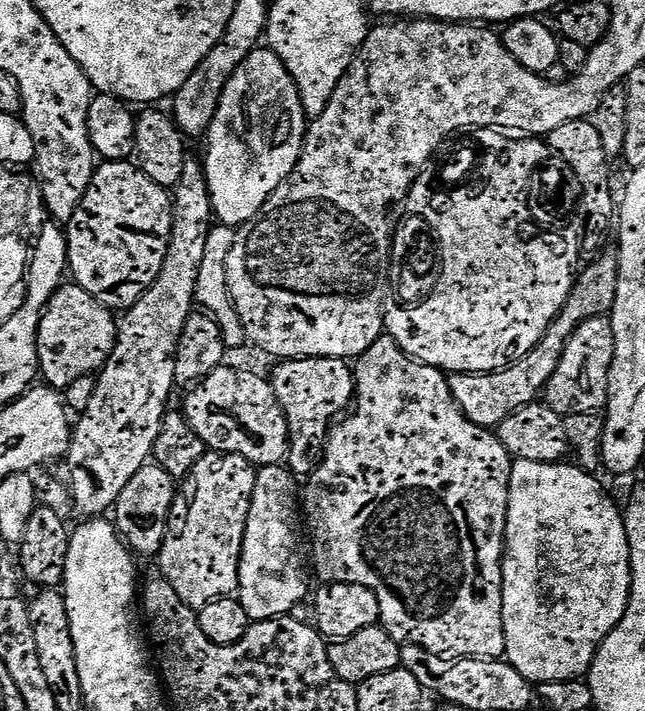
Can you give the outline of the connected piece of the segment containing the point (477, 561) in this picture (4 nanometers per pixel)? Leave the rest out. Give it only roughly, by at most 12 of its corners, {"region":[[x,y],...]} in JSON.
{"region":[[381,338],[302,488],[324,584],[504,656],[508,451]]}

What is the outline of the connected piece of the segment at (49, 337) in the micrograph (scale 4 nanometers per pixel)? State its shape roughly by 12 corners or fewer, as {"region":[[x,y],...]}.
{"region":[[63,283],[36,333],[40,376],[62,392],[104,367],[118,326]]}

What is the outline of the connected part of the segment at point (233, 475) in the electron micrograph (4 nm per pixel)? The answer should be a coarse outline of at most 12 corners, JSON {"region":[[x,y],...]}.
{"region":[[209,451],[175,495],[158,565],[193,610],[237,591],[243,457]]}

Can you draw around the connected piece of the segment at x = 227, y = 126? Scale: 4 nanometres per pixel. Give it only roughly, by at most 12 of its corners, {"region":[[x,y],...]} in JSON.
{"region":[[269,48],[231,75],[206,133],[213,217],[237,228],[307,135]]}

